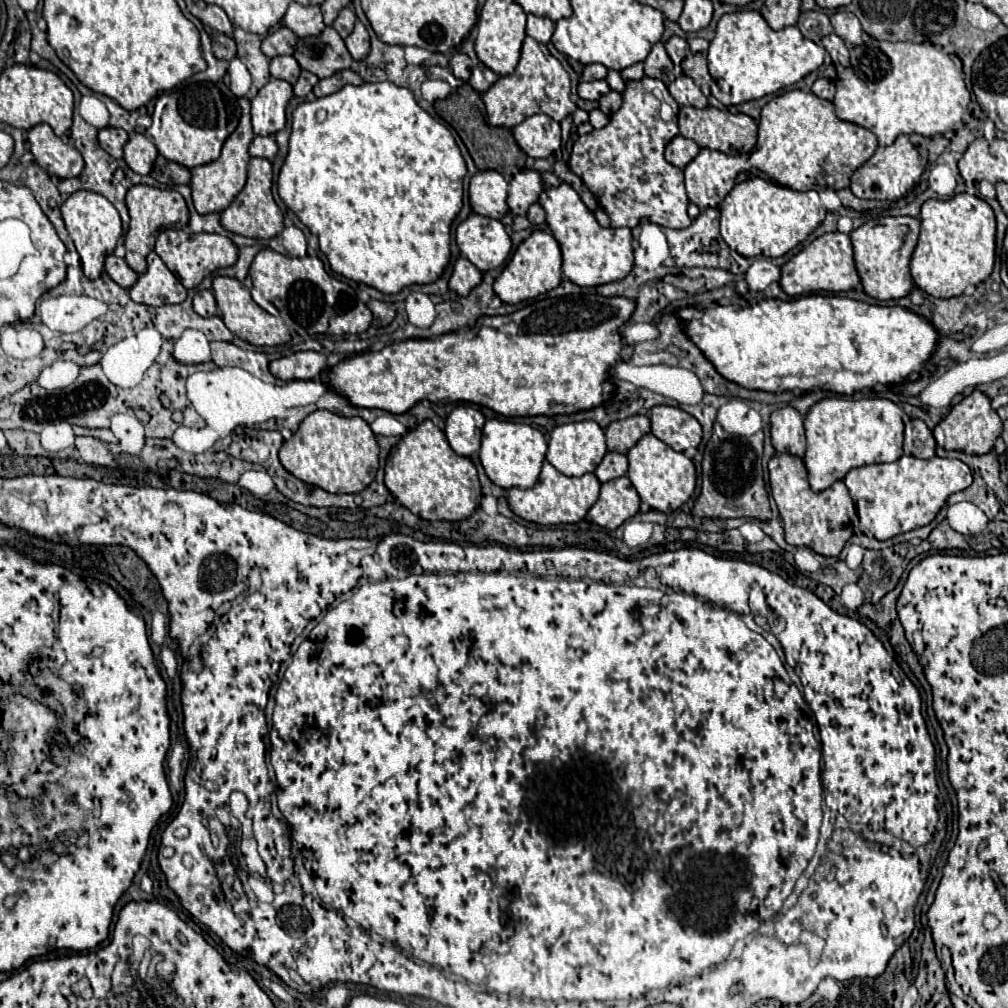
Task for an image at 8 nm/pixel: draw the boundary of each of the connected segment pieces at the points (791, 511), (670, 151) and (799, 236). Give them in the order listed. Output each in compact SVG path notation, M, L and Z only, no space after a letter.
M774 455L768 463L768 471L772 497L780 511L786 541L796 547L808 547L824 557L838 557L846 541L854 535L852 527L857 525L858 520L856 507L846 485L836 481L826 491L814 493L806 479L804 461L794 455Z
M676 135L666 147L666 161L684 169L698 153L700 153L700 147L692 139Z
M754 177L738 183L720 203L720 233L726 245L742 257L782 257L802 243L822 221L826 209L816 191L794 191Z

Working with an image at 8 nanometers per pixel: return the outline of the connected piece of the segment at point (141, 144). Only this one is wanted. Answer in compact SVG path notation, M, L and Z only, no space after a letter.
M140 133L132 135L124 147L124 161L138 175L148 175L152 171L156 157L158 157L158 151L156 151L154 143L148 141Z

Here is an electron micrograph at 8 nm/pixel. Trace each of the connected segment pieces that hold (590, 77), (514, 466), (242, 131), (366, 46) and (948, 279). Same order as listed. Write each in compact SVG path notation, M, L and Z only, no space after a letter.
M594 63L594 65L586 65L586 67L584 67L582 79L584 79L584 81L594 81L594 79L606 79L606 75L608 75L608 69L606 69L604 65Z
M490 419L482 429L482 447L480 447L480 463L488 475L488 479L502 489L528 489L538 481L542 463L546 455L546 439L544 435L526 425L514 423L506 419Z
M242 97L238 99L238 103L242 109L242 117L240 117L236 131L228 137L228 141L224 141L222 155L216 161L210 161L208 165L198 165L196 169L192 169L190 189L192 189L194 207L198 213L218 213L218 211L226 209L246 183L246 167L250 161L248 145L250 145L254 133L252 133L252 123L250 123L250 101Z
M358 21L352 35L346 39L346 47L350 51L350 55L356 59L356 61L362 61L368 53L370 53L370 35L366 31L366 27Z
M970 193L946 201L930 199L920 213L920 239L912 255L910 273L922 291L932 297L958 297L968 285L982 283L995 262L996 219L992 207Z

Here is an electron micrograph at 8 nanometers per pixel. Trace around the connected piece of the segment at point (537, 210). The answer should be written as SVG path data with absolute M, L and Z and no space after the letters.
M534 203L534 205L528 209L528 221L530 221L532 225L538 225L538 227L544 225L544 209L542 209L538 203Z

